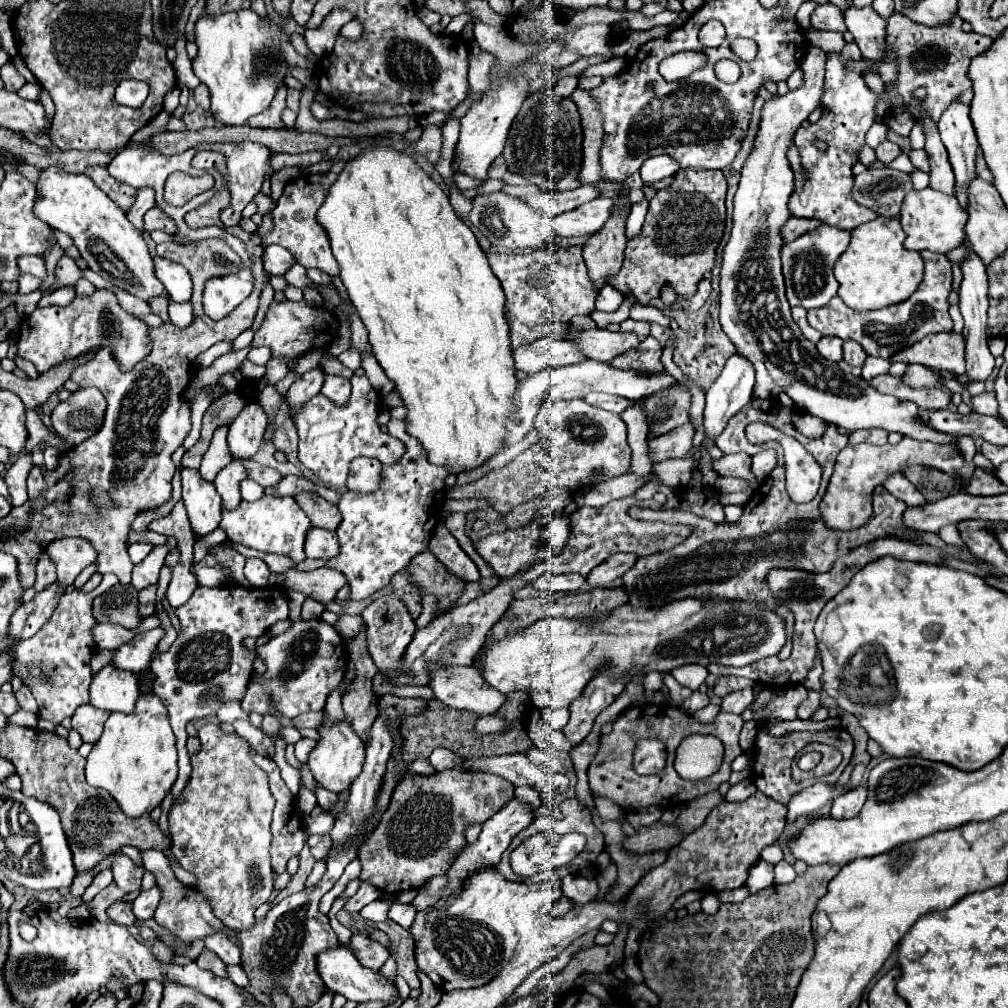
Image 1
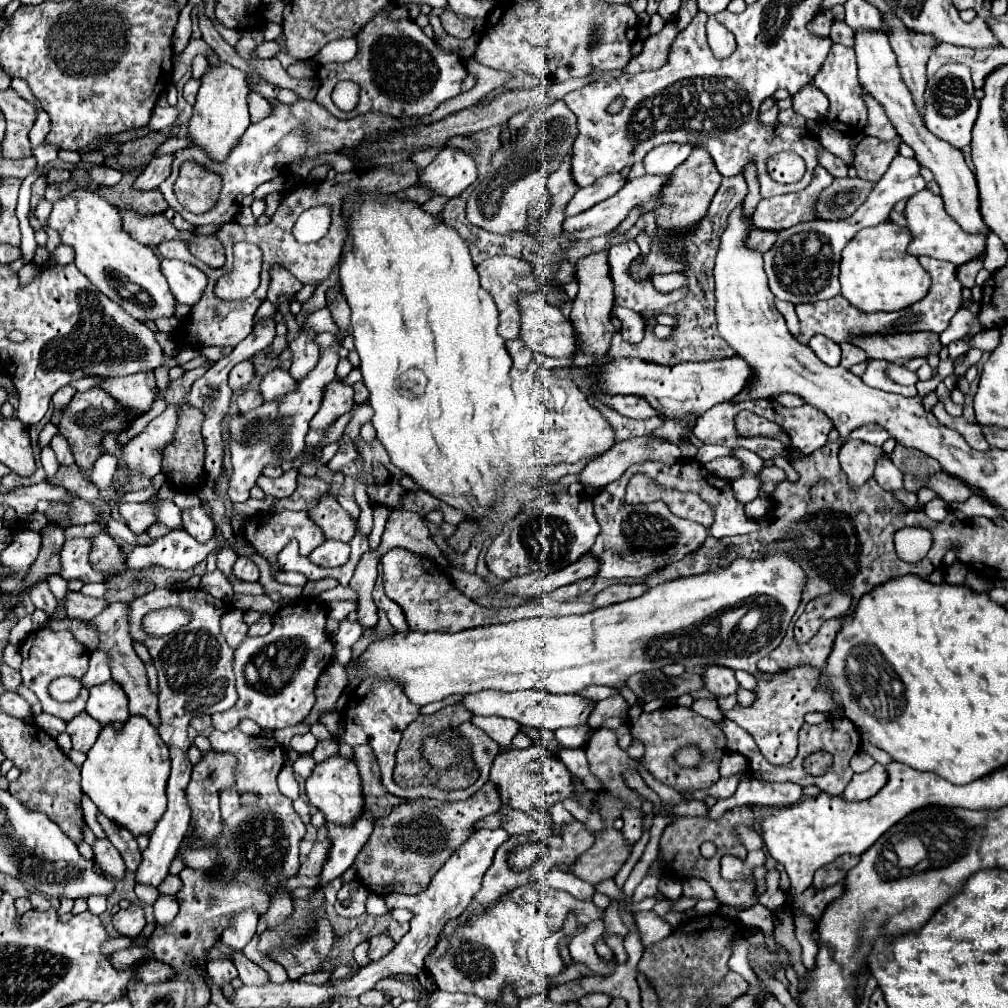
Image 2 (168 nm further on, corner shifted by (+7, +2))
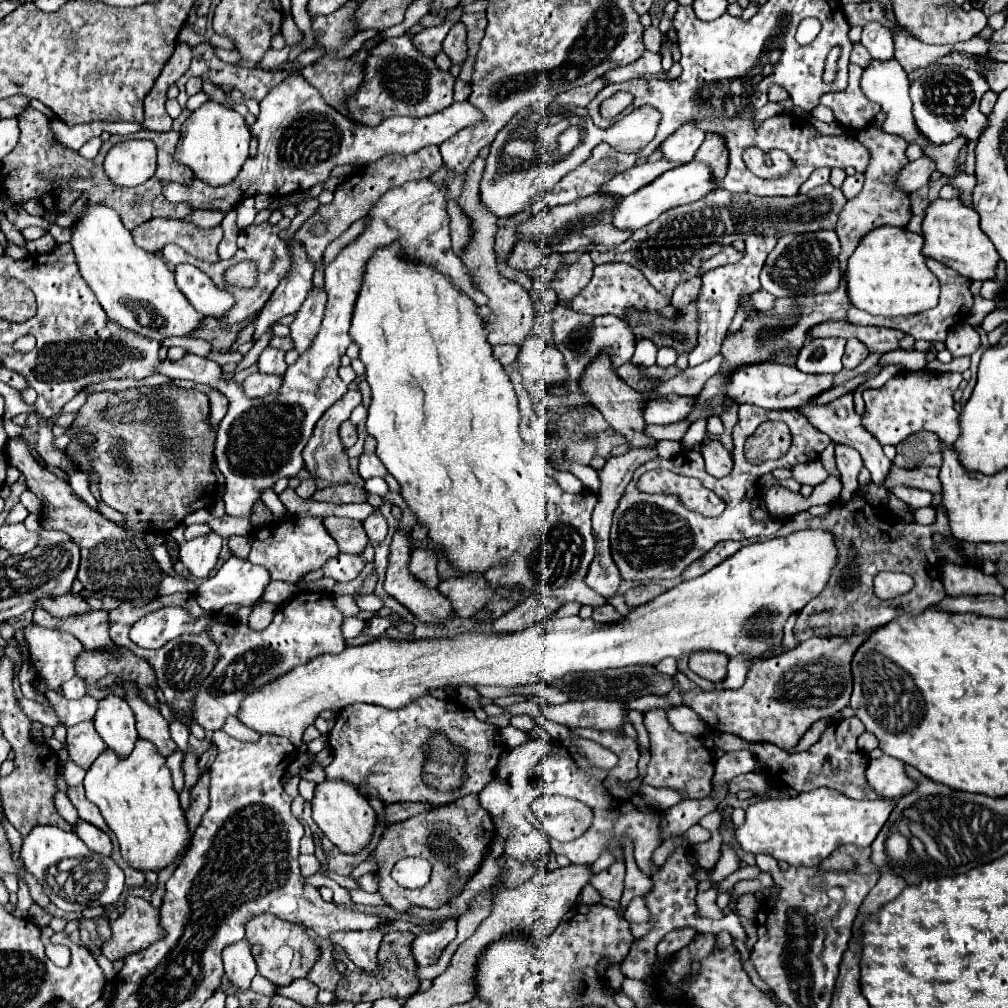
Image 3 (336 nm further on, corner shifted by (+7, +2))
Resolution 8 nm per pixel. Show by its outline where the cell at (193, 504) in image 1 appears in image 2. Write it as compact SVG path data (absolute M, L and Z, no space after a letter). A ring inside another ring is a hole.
M202 505L184 509L182 523L184 523L184 529L200 543L206 543L214 535L214 523Z

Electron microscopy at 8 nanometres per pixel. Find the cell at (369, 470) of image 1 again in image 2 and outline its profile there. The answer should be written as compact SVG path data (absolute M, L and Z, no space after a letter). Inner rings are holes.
M342 443L338 453L328 461L328 467L334 471L334 473L342 473L342 467L350 465L352 461L358 459L358 451L352 443Z

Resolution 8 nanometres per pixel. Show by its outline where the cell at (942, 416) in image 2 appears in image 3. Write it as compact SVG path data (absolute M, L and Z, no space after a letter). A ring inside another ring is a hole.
M900 371L888 379L884 387L862 391L866 401L866 415L862 417L862 423L874 433L880 445L898 445L904 441L904 437L920 429L934 431L944 443L952 445L960 437L959 413L954 409L952 399L952 393L958 389L960 381L962 375L952 371Z

